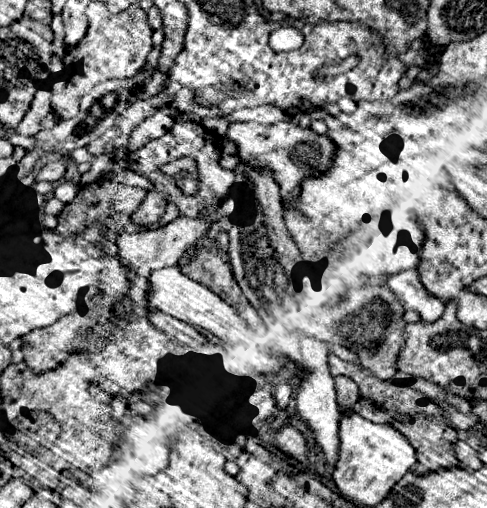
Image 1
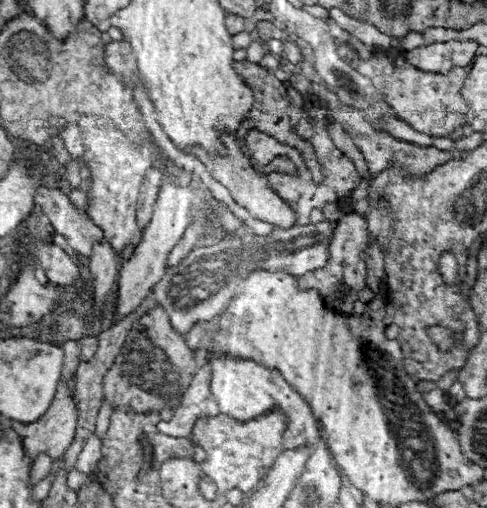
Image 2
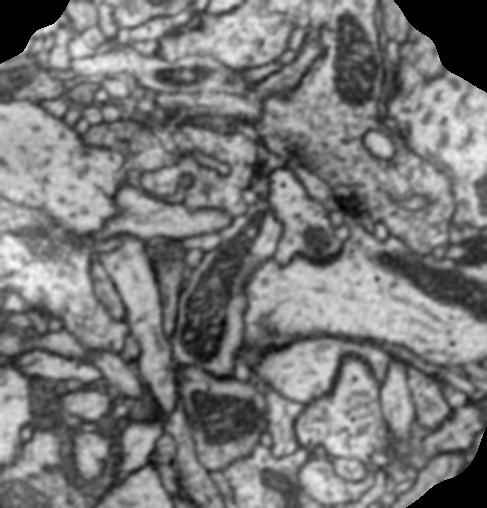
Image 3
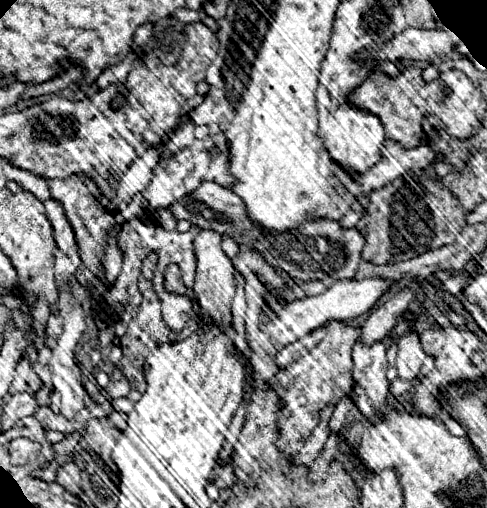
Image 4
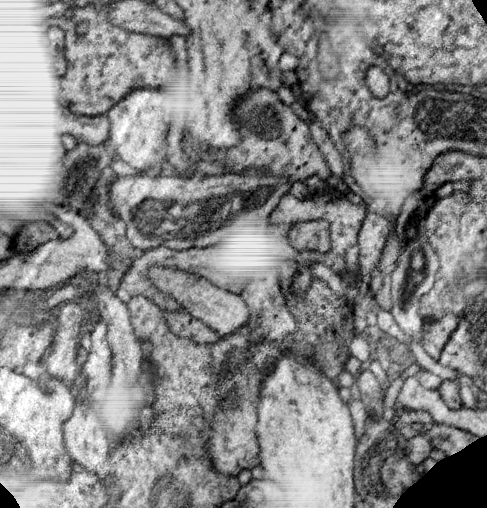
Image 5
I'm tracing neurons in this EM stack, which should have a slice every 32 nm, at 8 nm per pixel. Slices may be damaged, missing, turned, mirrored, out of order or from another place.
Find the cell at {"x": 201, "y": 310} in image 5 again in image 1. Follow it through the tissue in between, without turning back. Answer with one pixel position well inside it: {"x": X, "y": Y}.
{"x": 176, "y": 295}

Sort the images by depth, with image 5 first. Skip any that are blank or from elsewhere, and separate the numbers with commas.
5, 1, 3, 2, 4

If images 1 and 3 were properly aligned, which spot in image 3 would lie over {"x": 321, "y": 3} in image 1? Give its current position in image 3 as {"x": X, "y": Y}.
{"x": 428, "y": 140}

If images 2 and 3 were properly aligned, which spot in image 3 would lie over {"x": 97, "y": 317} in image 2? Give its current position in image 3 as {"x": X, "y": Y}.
{"x": 153, "y": 417}

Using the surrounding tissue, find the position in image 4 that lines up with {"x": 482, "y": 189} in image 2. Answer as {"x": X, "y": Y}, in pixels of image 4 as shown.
{"x": 42, "y": 134}

